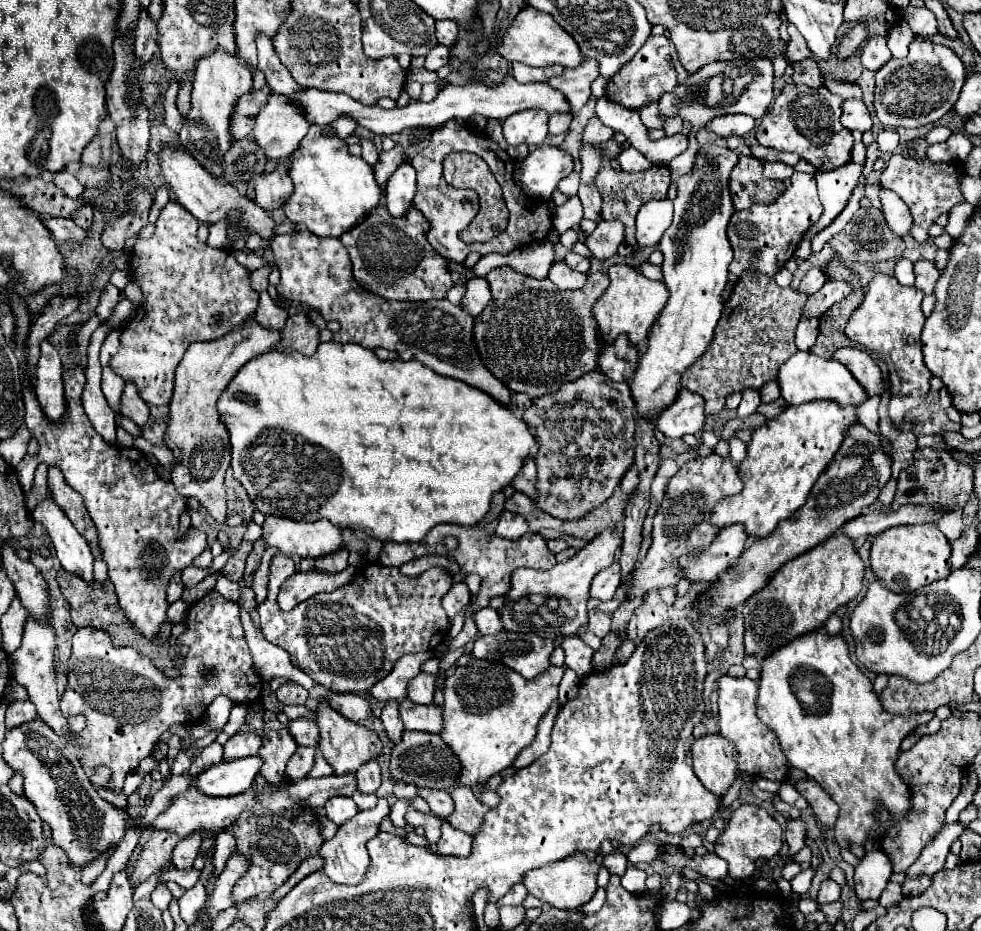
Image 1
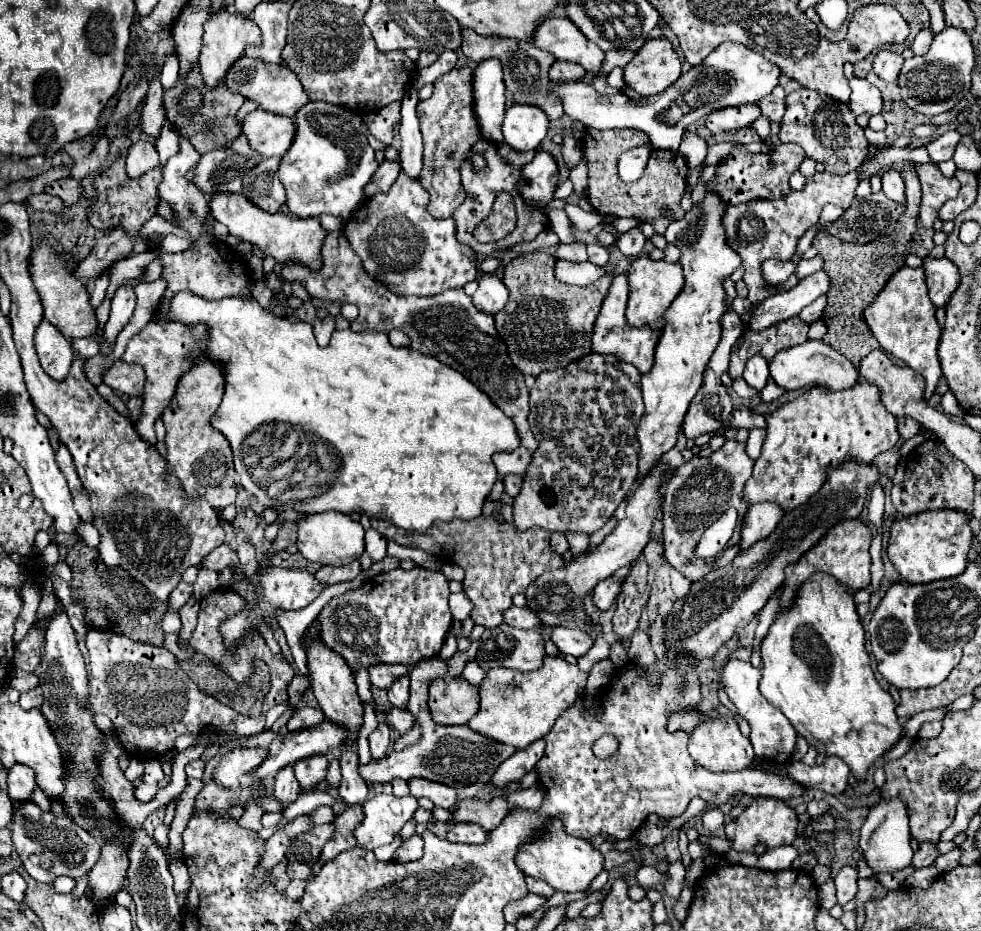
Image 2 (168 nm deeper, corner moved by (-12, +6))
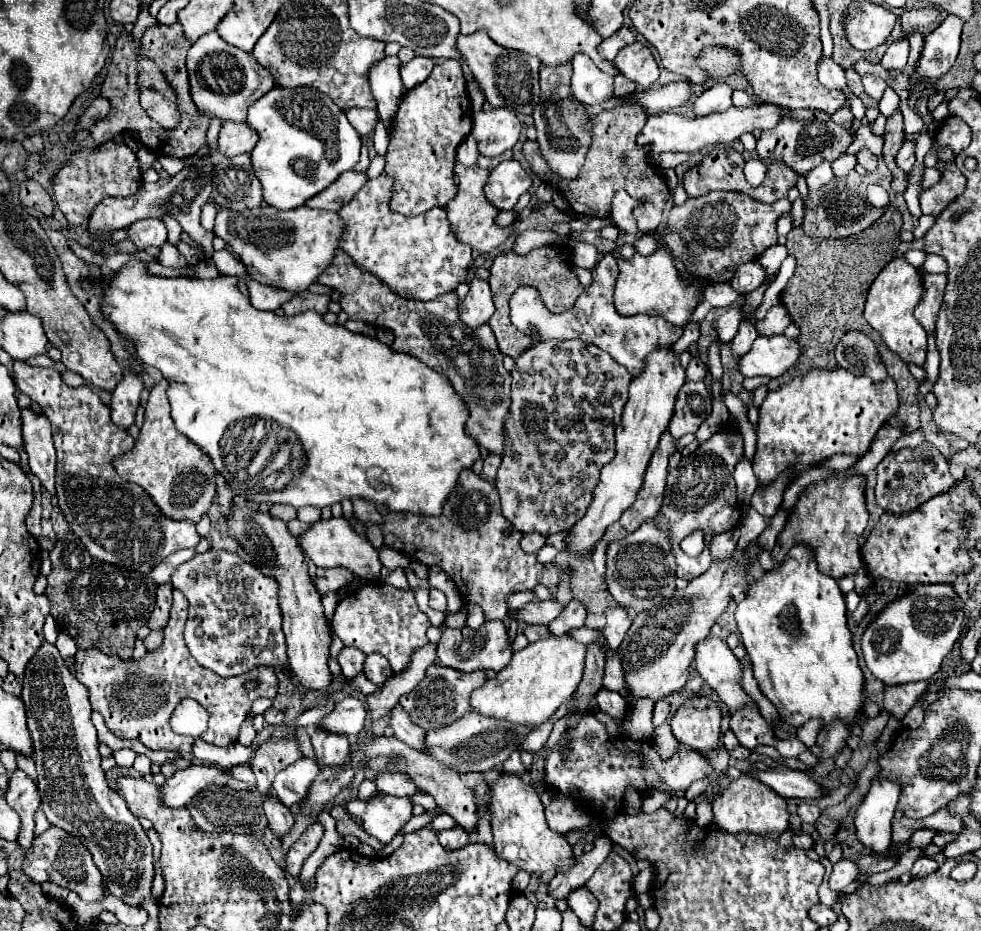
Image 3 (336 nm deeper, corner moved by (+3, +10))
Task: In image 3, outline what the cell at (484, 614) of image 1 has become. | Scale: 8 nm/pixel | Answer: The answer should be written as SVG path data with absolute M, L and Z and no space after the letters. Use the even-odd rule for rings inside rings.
M535 599L533 603L525 605L523 609L519 609L513 617L517 621L523 623L541 623L541 625L549 625L553 619L559 617L559 613L565 609L565 605L561 605L557 599L549 599L549 601L539 601Z

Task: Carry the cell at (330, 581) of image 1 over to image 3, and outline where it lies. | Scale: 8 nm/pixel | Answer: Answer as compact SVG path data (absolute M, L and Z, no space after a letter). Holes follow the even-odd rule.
M209 549L181 563L171 575L171 585L189 599L191 621L185 623L185 641L199 665L221 677L243 675L255 667L287 669L275 579L261 575L257 567L245 563L239 555Z

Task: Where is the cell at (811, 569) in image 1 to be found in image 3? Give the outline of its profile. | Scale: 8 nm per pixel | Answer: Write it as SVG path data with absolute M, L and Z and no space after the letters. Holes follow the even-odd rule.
M845 469L839 475L829 475L819 483L807 485L791 509L787 525L777 537L777 545L773 547L775 561L781 563L795 543L807 543L815 551L821 573L833 579L857 573L861 567L859 537L869 521L869 511L865 507L865 483L865 475Z

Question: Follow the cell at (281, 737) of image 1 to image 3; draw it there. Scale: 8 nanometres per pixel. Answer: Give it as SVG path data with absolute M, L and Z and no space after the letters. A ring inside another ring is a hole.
M265 799L263 809L265 809L265 815L269 819L269 829L275 835L275 839L285 837L295 823L291 811L279 799Z

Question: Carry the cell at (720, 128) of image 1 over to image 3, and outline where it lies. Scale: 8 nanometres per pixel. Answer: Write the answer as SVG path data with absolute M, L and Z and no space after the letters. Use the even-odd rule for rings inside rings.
M715 83L711 89L705 89L693 103L697 107L697 115L711 115L711 113L721 113L727 111L731 103L731 93L733 89L727 83Z

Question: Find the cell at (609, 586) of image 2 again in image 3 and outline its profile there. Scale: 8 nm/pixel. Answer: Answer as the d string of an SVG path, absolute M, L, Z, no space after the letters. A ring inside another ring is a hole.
M571 601L565 607L565 611L553 623L549 623L549 633L563 635L571 629L579 629L585 625L585 617L587 617L587 609L579 601Z

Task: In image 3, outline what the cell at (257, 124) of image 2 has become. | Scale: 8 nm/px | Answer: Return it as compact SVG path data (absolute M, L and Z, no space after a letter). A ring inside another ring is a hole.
M223 123L219 131L219 151L225 157L249 153L255 141L257 141L257 135L253 135L253 131L245 127L245 123Z

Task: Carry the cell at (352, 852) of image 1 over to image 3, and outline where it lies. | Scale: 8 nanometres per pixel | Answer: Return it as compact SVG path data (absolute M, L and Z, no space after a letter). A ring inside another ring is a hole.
M375 795L369 801L349 801L347 811L363 819L363 829L369 835L377 837L381 843L389 843L397 835L397 831L411 819L413 803L407 797Z

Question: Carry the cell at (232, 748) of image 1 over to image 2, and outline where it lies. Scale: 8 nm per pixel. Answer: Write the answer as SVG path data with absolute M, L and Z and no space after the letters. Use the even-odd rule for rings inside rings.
M236 747L230 749L226 755L222 755L220 763L214 769L214 781L222 787L238 787L240 779L252 771L252 767L258 767L264 761L264 755L268 753L266 747Z

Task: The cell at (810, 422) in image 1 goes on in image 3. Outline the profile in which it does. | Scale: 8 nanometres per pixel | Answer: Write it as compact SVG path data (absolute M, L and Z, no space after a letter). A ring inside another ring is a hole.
M817 369L807 375L795 377L789 383L781 385L777 391L769 391L765 401L759 407L759 423L757 423L757 453L753 459L753 471L759 483L771 483L781 471L793 467L797 473L811 469L813 463L819 463L831 455L863 455L875 433L883 423L889 421L897 413L899 397L895 389L895 381L887 377L881 383L871 381L869 377L853 375L845 369Z

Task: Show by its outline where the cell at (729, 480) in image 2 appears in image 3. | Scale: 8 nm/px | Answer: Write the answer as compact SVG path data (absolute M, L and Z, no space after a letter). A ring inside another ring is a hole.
M721 429L717 431L709 441L701 443L693 455L683 457L679 467L669 473L667 477L667 489L663 497L663 507L661 515L657 519L657 525L667 531L667 535L673 541L673 547L679 547L679 541L695 531L703 531L705 537L705 551L699 557L687 557L685 553L677 551L677 575L681 579L693 579L705 573L711 565L711 537L717 533L725 533L729 529L735 529L741 519L741 509L737 505L737 495L735 495L735 479L733 471L739 459L743 457L743 439L739 431L735 429Z

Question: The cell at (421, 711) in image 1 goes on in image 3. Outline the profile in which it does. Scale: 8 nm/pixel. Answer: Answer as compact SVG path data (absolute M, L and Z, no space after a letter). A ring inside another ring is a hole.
M433 665L427 669L425 679L407 695L401 697L401 707L407 711L407 715L411 717L413 723L417 723L419 727L423 727L425 731L431 729L441 729L447 727L451 723L455 723L457 719L461 719L465 713L469 713L471 703L469 697L471 693L481 687L487 681L485 671L473 671L473 673L461 673L461 671L453 671L451 667L441 667L441 665Z

